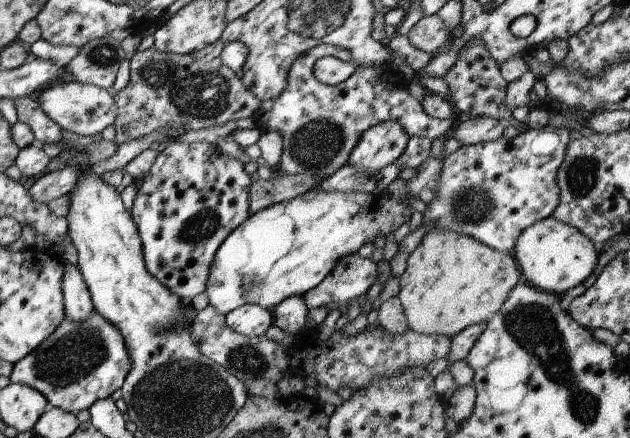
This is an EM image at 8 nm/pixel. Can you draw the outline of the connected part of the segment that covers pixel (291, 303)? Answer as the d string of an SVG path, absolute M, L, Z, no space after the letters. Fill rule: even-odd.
M292 296L283 299L271 309L272 324L285 334L299 337L307 322L307 308L301 297Z

